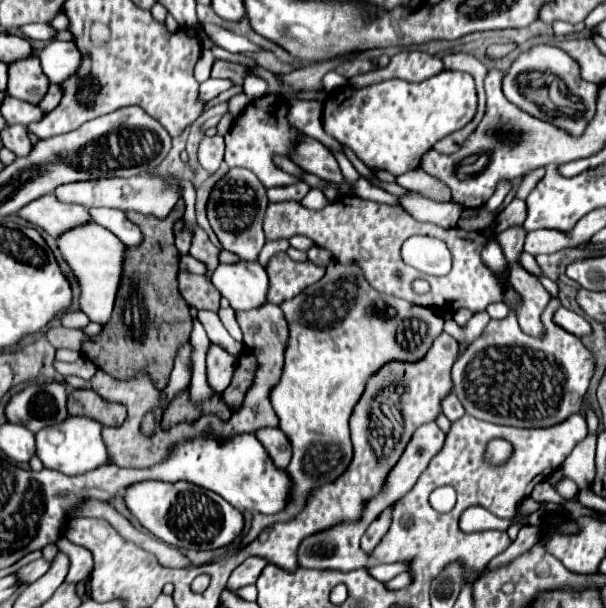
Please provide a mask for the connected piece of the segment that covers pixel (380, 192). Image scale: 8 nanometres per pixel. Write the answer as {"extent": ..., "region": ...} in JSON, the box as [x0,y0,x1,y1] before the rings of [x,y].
{"extent":[355,178,401,206],"region":[[[359,178],[355,182],[355,194],[359,198],[365,198],[365,200],[373,200],[373,202],[383,202],[383,204],[395,204],[395,206],[401,206],[399,204],[399,198],[389,194],[387,190],[379,188],[379,186],[373,186],[367,178]]]}

